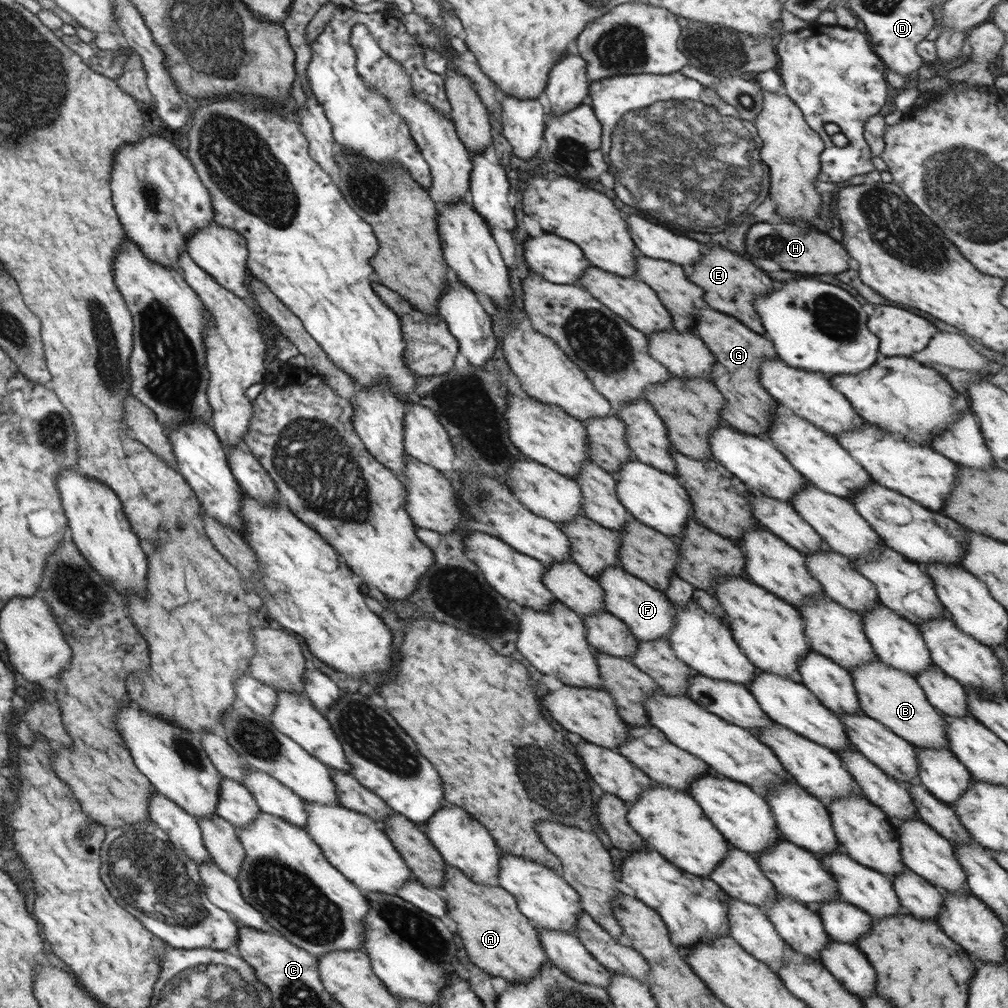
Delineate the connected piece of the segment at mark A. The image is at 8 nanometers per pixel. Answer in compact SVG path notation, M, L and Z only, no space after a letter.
M448 865L444 886L439 893L445 900L446 913L454 921L469 959L491 977L501 977L510 984L528 982L548 962L538 929L520 913L515 896L504 888L476 884L464 872Z

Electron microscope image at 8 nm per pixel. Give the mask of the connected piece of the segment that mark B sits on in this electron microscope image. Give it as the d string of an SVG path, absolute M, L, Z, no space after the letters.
M872 659L869 663L852 667L848 671L864 715L881 722L914 747L949 750L943 715L928 702L914 676L887 665L880 659Z

